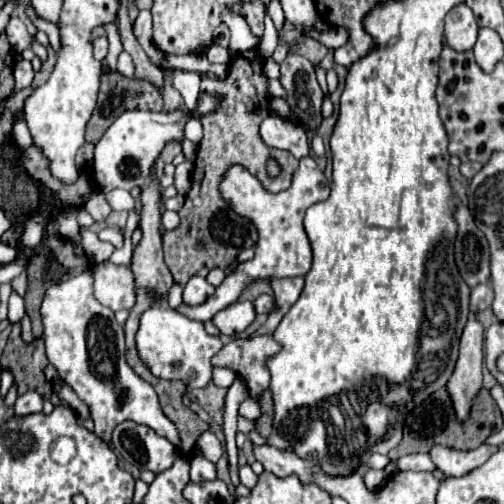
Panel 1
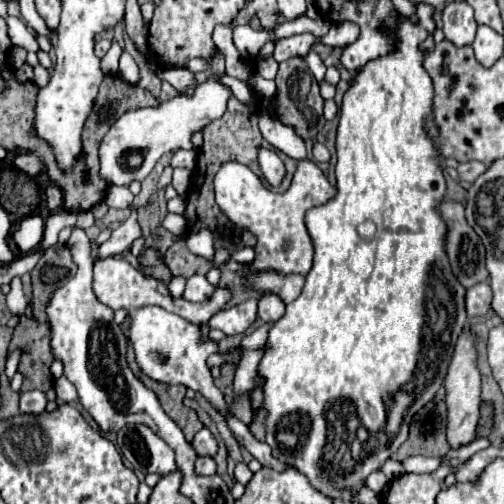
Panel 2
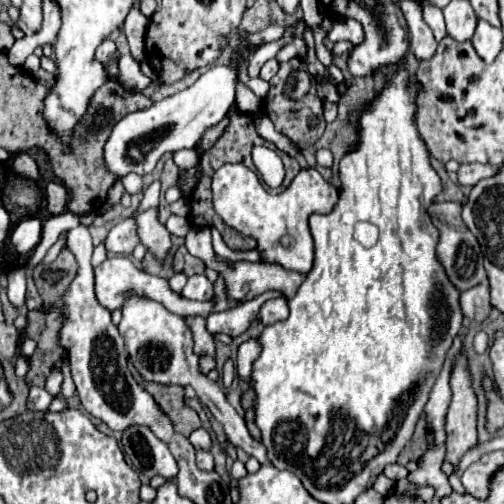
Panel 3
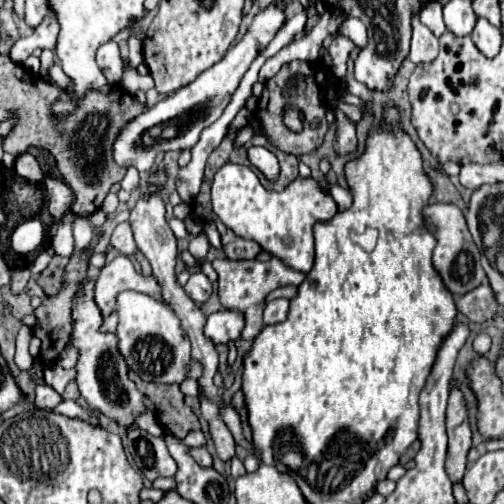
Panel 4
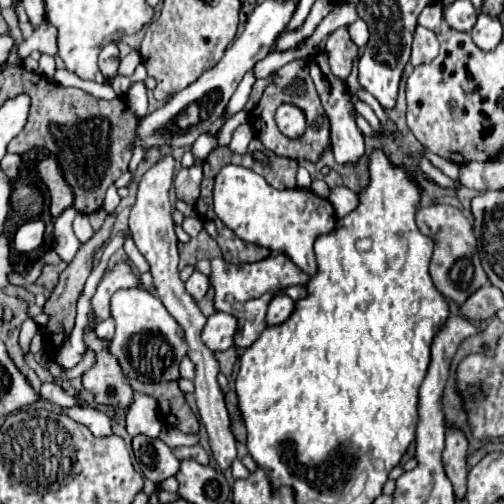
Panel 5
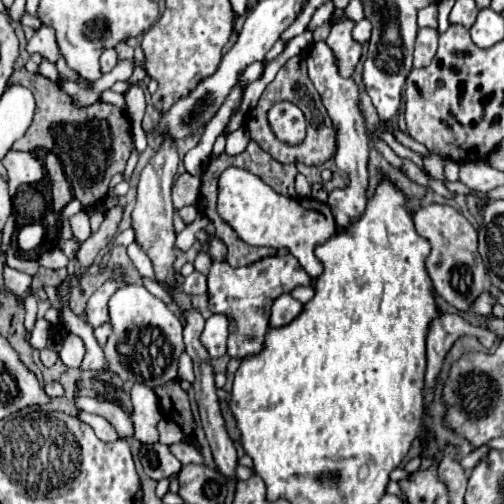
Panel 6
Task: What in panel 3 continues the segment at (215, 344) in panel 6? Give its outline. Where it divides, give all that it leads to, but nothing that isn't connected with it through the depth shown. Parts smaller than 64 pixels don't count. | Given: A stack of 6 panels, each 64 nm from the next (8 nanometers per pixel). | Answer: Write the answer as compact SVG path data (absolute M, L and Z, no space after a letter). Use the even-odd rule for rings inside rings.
M266 292L250 302L242 302L230 310L224 310L224 312L212 312L208 318L206 318L206 330L210 334L228 334L232 338L244 334L248 330L248 326L254 322L254 318L258 316L258 310L260 306L270 300L270 298L276 298L280 296L282 292Z

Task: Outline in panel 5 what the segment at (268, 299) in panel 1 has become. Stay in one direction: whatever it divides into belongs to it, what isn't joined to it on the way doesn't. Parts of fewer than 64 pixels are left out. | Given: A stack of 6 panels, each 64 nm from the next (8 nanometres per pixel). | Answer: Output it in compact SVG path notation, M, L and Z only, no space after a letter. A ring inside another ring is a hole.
M280 294L280 296L274 296L274 300L270 302L268 306L268 314L266 314L266 322L268 326L276 326L276 324L282 324L290 318L290 314L294 312L294 300L288 298L286 294Z

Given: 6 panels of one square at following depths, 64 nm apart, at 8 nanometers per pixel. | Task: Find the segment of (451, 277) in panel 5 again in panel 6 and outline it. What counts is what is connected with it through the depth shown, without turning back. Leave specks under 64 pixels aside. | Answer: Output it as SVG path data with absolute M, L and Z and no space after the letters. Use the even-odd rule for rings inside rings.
M446 204L422 206L414 214L414 226L416 232L432 246L432 252L426 258L426 270L432 280L434 292L456 310L468 312L474 300L486 290L486 268L478 254L476 230L460 212Z

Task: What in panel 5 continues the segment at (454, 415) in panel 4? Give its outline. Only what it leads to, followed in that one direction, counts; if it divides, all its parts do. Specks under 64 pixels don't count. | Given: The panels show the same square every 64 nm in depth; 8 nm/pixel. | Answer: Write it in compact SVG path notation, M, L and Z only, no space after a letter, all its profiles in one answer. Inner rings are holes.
M448 430L446 432L446 446L442 452L442 464L448 480L454 486L454 496L456 500L462 500L466 496L466 476L468 476L468 466L466 466L466 452L468 442L460 430Z

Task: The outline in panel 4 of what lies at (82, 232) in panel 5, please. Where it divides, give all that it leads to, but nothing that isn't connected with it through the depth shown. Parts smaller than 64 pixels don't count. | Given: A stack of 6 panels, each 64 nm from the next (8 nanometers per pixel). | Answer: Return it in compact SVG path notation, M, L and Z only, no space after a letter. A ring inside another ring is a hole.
M78 216L74 220L74 240L76 240L76 250L82 250L90 244L90 240L94 238L94 228L90 226L90 222L82 216Z

